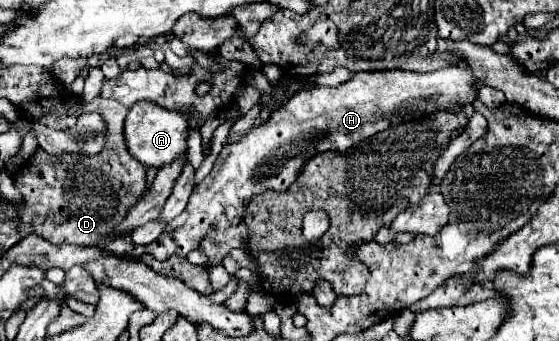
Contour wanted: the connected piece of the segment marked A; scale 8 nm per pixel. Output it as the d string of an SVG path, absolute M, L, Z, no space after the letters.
M141 103L133 105L125 117L125 143L129 153L141 161L145 167L163 167L165 163L171 163L179 155L187 151L187 135L189 135L189 119L181 115L179 111L161 109L153 103Z

